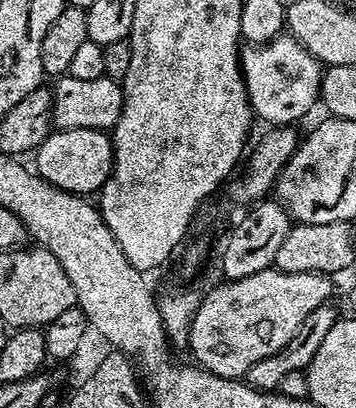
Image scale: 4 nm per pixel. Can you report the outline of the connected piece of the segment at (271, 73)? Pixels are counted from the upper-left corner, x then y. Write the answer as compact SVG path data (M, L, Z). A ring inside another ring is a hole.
M281 33L260 46L245 46L240 57L240 69L257 120L265 119L272 127L296 125L303 115L311 113L312 106L317 106L322 64L291 34Z

